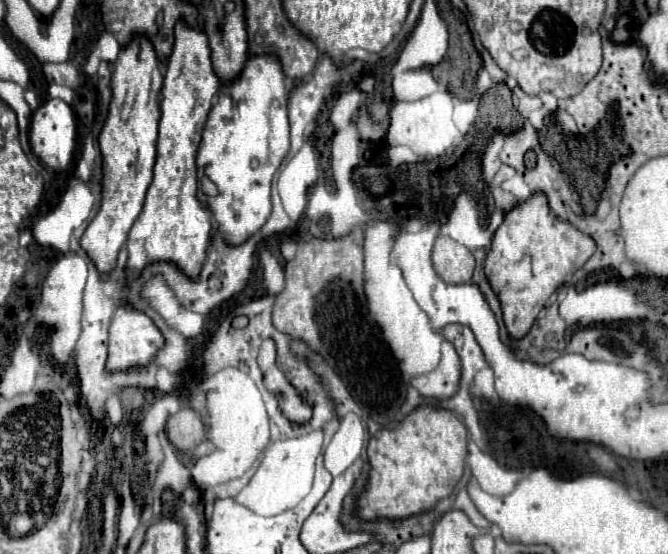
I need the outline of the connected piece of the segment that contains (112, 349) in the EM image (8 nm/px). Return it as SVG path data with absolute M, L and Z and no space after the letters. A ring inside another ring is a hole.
M123 303L115 309L111 327L109 327L109 357L107 357L107 373L113 371L131 371L131 369L143 369L149 363L153 363L157 351L165 345L165 337L159 331L159 327L147 317L143 311L133 309L129 303Z

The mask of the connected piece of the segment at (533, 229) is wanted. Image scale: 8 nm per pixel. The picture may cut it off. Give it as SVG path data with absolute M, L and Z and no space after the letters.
M543 193L515 205L515 209L505 215L487 251L485 275L501 301L503 323L511 339L521 339L529 333L547 299L561 283L567 283L571 275L585 265L593 251L595 241L591 237L577 231L571 223L551 215L547 197Z

